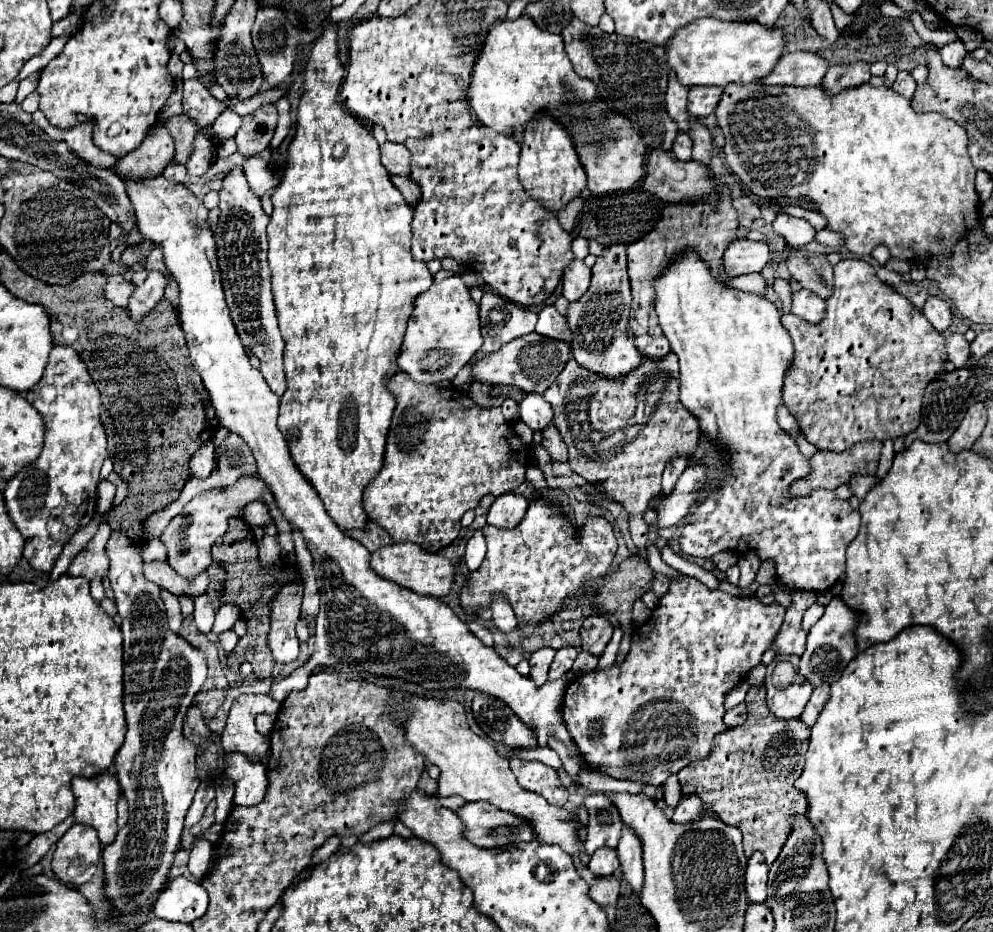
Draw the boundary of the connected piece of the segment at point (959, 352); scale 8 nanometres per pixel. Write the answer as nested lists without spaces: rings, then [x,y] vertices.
[[[959,333],[947,337],[947,353],[949,353],[949,361],[951,361],[957,369],[965,367],[967,361],[969,361],[969,357],[971,357],[969,343],[967,343],[965,337],[959,335]]]

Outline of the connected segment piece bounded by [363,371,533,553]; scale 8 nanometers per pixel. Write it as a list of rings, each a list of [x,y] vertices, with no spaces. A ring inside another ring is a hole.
[[[399,371],[391,377],[389,389],[397,397],[397,407],[387,437],[385,463],[379,475],[365,487],[363,505],[369,519],[381,525],[395,543],[411,541],[437,553],[457,539],[465,511],[475,509],[485,495],[499,497],[517,489],[527,479],[525,471],[533,465],[533,457],[529,457],[531,445],[521,441],[499,407],[475,407],[467,393],[455,387],[439,389],[435,385],[415,383],[407,373]]]

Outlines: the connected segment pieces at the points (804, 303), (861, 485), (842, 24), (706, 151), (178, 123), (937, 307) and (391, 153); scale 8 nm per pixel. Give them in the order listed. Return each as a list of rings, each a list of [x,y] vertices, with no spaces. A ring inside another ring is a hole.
[[[801,289],[793,295],[793,315],[805,319],[807,323],[817,325],[817,321],[823,321],[823,313],[825,313],[825,301],[821,297],[817,297],[815,293]]]
[[[855,475],[855,477],[849,481],[849,487],[851,487],[851,491],[855,493],[855,497],[857,497],[859,501],[863,501],[863,497],[865,497],[877,483],[879,483],[877,477],[861,477],[861,475]]]
[[[829,5],[831,7],[831,13],[833,13],[833,19],[835,19],[835,25],[839,31],[843,31],[845,27],[849,27],[853,23],[853,15],[845,15],[839,7],[835,5]]]
[[[699,119],[693,121],[689,137],[693,139],[693,159],[709,165],[711,157],[713,157],[713,139],[711,139],[711,133],[707,131],[707,127],[703,127],[703,123]]]
[[[177,115],[177,117],[171,117],[165,121],[169,133],[173,135],[175,139],[175,147],[177,147],[177,153],[175,153],[175,163],[187,163],[189,161],[189,155],[193,153],[193,139],[199,131],[197,123],[189,117],[189,115]]]
[[[929,297],[925,307],[923,307],[923,315],[931,321],[931,325],[943,333],[951,327],[951,321],[953,321],[953,311],[949,307],[947,301],[939,299],[939,297]]]
[[[391,143],[387,149],[381,149],[381,163],[389,171],[389,175],[409,175],[409,151],[405,145]]]

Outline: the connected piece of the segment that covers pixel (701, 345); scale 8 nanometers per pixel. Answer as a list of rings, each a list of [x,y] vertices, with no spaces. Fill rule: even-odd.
[[[685,251],[681,253],[675,263],[659,277],[655,279],[655,291],[657,291],[657,315],[659,315],[659,325],[665,333],[665,337],[671,343],[671,351],[679,357],[679,389],[681,389],[681,405],[685,405],[685,409],[699,419],[699,429],[701,429],[701,437],[705,437],[707,441],[719,445],[719,449],[727,451],[727,461],[729,461],[729,471],[721,477],[721,485],[717,489],[715,497],[707,497],[703,503],[699,503],[693,513],[687,515],[685,525],[681,529],[681,537],[679,537],[679,545],[681,551],[689,557],[703,557],[709,559],[719,551],[733,551],[733,553],[747,553],[747,551],[757,551],[761,561],[773,559],[775,563],[775,571],[777,571],[777,581],[789,589],[803,589],[803,591],[815,591],[815,593],[823,593],[827,589],[831,589],[839,575],[845,571],[845,551],[849,547],[849,543],[857,537],[859,533],[859,525],[861,525],[861,515],[853,513],[855,509],[849,505],[849,501],[839,501],[835,497],[833,491],[811,491],[805,497],[791,497],[789,495],[789,487],[793,481],[807,477],[807,473],[811,473],[811,465],[809,459],[799,451],[797,443],[779,427],[777,423],[777,407],[783,403],[781,399],[781,389],[783,389],[783,377],[787,375],[787,369],[791,367],[793,361],[793,345],[791,345],[791,337],[789,333],[783,329],[781,325],[781,313],[777,311],[777,307],[767,301],[763,295],[755,295],[755,293],[745,293],[745,291],[735,291],[731,287],[725,287],[723,283],[715,281],[707,269],[707,265],[697,257],[695,251]]]

